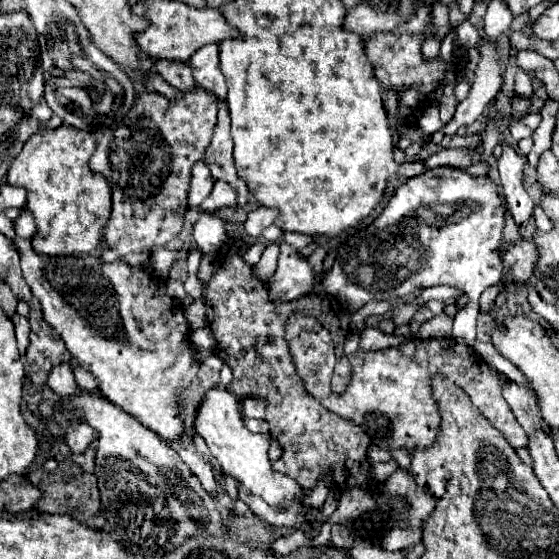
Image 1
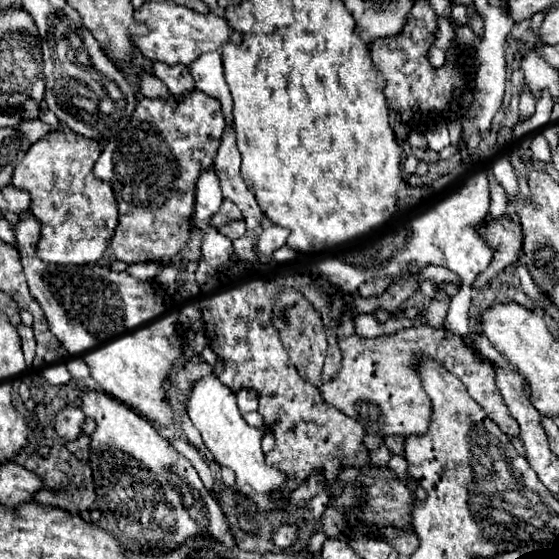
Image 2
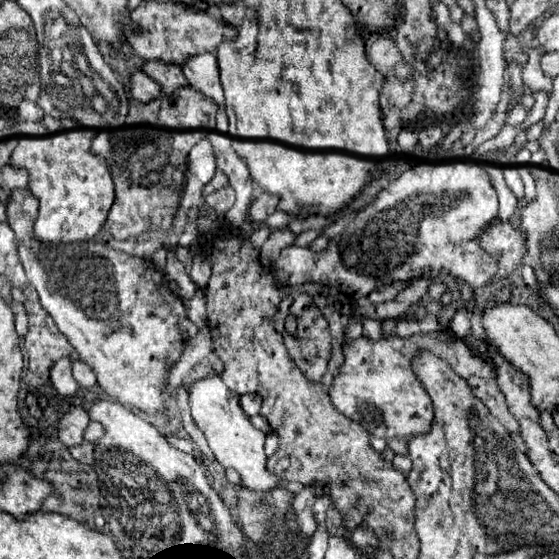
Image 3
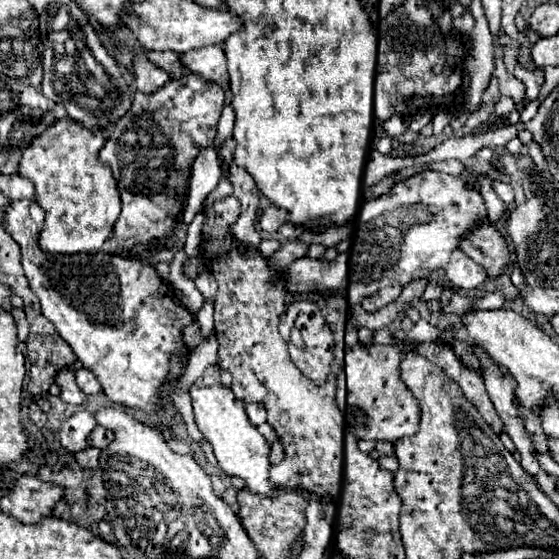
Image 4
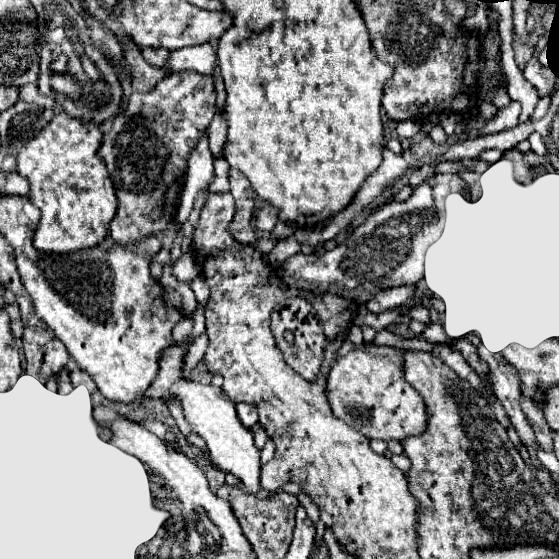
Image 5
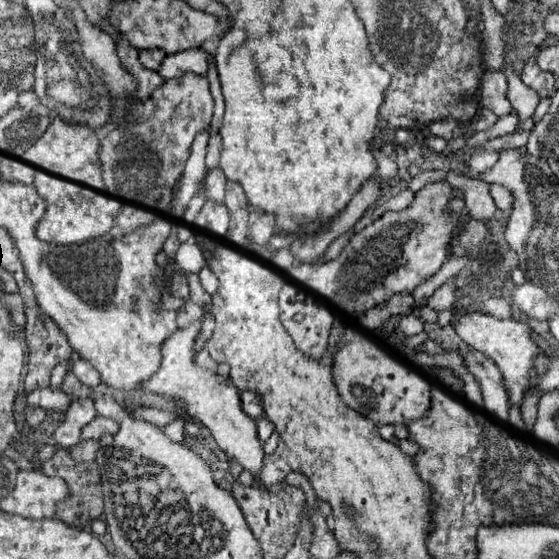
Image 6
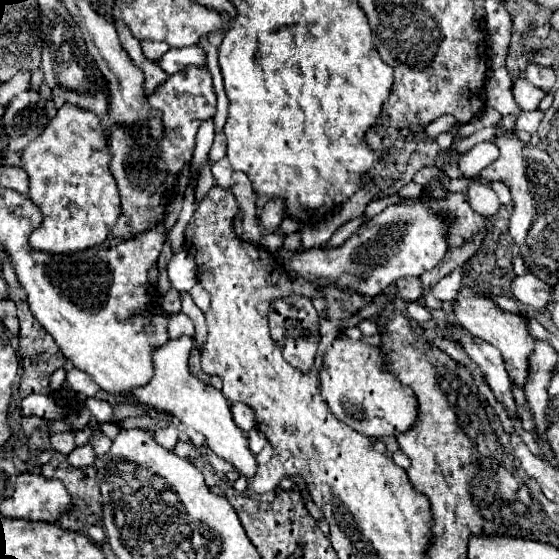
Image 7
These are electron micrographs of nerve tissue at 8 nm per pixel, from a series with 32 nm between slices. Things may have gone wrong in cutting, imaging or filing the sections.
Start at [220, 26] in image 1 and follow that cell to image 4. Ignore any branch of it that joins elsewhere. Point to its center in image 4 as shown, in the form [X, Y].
[163, 23]

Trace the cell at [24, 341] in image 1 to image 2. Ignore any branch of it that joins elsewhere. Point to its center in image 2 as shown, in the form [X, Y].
[27, 340]

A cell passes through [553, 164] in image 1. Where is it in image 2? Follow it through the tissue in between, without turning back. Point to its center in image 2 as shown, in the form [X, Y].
[540, 148]

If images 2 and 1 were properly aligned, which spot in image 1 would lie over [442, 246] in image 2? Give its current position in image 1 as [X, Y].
[452, 265]

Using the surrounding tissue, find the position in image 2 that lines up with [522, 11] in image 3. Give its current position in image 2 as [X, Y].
[524, 4]

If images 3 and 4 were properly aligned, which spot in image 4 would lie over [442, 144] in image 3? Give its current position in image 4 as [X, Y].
[431, 129]

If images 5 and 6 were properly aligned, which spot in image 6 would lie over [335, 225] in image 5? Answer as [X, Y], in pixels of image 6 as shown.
[330, 235]

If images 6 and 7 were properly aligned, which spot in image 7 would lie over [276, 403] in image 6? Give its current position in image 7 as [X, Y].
[269, 416]

